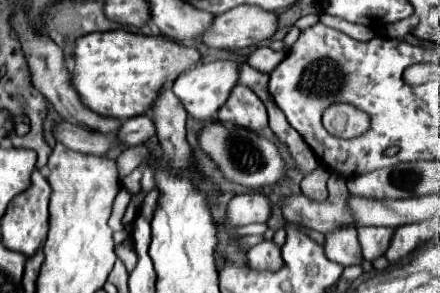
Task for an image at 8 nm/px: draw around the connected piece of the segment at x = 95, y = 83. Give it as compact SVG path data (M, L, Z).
M122 29L106 33L88 33L76 39L74 45L74 69L72 69L72 87L80 95L80 101L90 111L116 117L120 121L144 115L156 99L156 91L180 71L196 65L200 61L200 51L184 47L166 37L146 37L134 35Z

